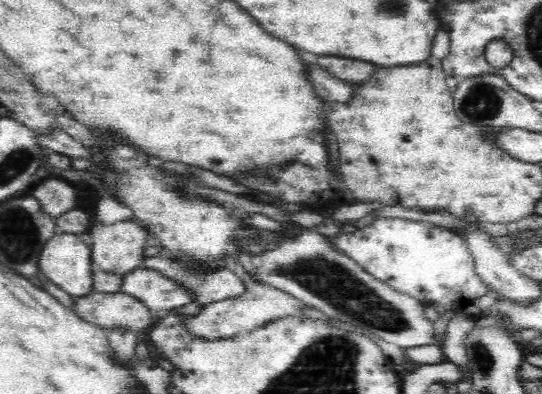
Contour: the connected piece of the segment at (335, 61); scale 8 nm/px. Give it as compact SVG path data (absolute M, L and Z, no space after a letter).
M317 55L315 62L329 74L348 83L359 83L369 80L378 69L373 63L357 59L341 58L337 55Z

